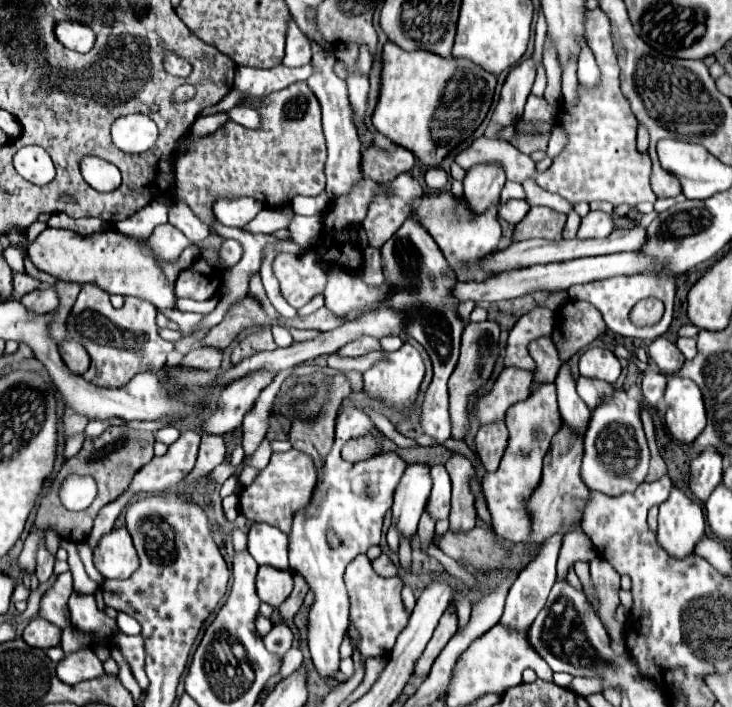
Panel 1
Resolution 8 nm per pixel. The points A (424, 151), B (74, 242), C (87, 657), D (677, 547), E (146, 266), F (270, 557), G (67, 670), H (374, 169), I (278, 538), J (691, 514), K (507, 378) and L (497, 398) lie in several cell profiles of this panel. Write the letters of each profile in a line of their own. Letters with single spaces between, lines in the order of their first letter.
A
B E
C G
D J
F I
H
K L

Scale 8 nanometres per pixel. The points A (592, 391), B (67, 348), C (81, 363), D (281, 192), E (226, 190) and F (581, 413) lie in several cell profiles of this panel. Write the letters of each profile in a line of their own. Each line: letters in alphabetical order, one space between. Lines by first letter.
A
B C
D E
F

